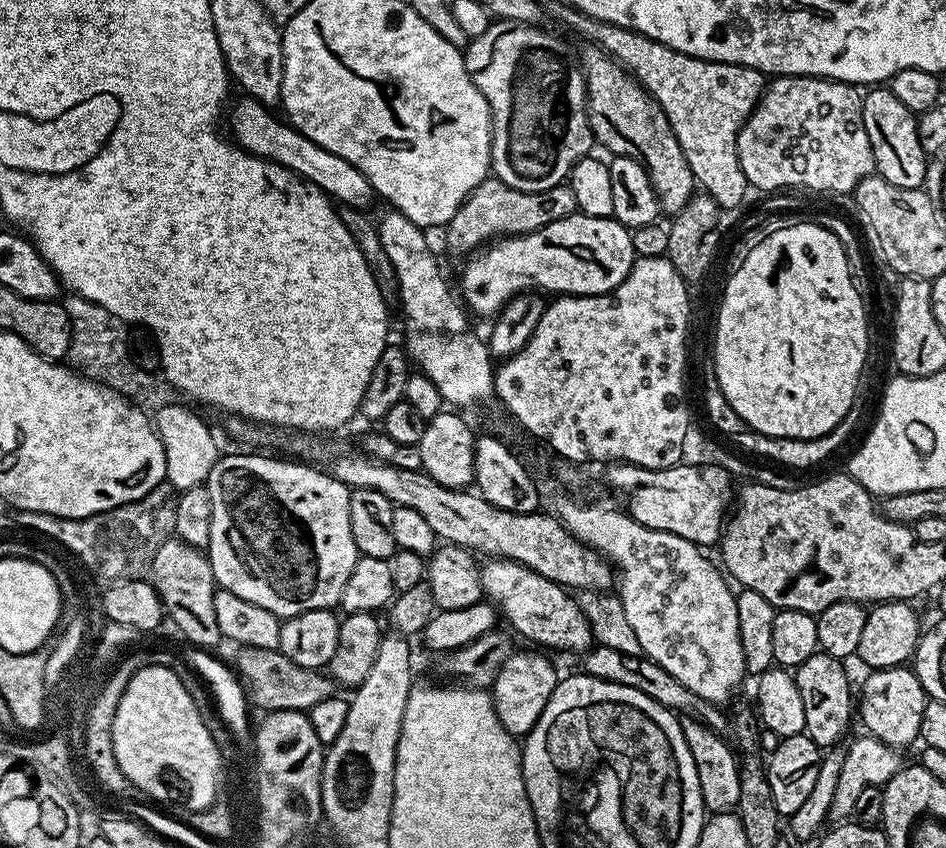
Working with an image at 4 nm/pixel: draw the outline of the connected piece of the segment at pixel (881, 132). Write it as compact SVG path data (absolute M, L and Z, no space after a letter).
M872 86L863 93L862 118L866 122L866 134L870 134L870 146L874 150L876 172L886 182L903 188L918 188L925 182L928 160L922 142L918 138L917 113L894 98L891 87Z

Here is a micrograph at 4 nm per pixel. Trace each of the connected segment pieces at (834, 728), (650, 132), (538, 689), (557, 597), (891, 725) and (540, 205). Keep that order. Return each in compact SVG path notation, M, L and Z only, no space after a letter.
M817 651L816 655L806 658L800 667L795 669L794 677L801 692L802 705L805 707L804 732L821 750L828 750L836 743L848 726L848 719L854 716L854 696L848 689L848 676L844 673L845 665L825 652Z
M595 46L584 47L588 48L578 52L578 59L588 90L588 121L593 137L599 143L601 140L612 156L625 156L642 165L665 213L681 212L691 202L698 185L670 126L670 118L666 118L662 106L613 56Z
M513 650L506 662L502 662L502 670L498 670L498 678L490 689L498 722L502 722L504 729L517 738L527 737L528 733L534 730L538 718L542 718L542 710L546 710L546 702L550 702L550 694L554 694L558 683L556 668L544 657L547 655L540 650L532 651L536 652Z
M499 558L485 559L480 577L485 597L496 605L503 619L504 616L508 619L507 627L517 637L525 636L536 643L533 645L544 650L561 648L564 652L583 654L593 647L592 631L582 614L580 601L564 585L556 584L550 578L542 578L542 574L518 562Z
M911 667L878 668L867 673L864 680L864 697L858 700L858 720L864 723L863 731L901 750L907 744L917 743L922 722L922 710L926 703L924 687Z
M489 178L482 181L476 189L460 204L454 218L446 225L448 244L456 252L471 254L493 238L521 236L538 230L558 218L566 218L577 211L576 199L567 183L554 186L541 192L514 190L506 182Z

